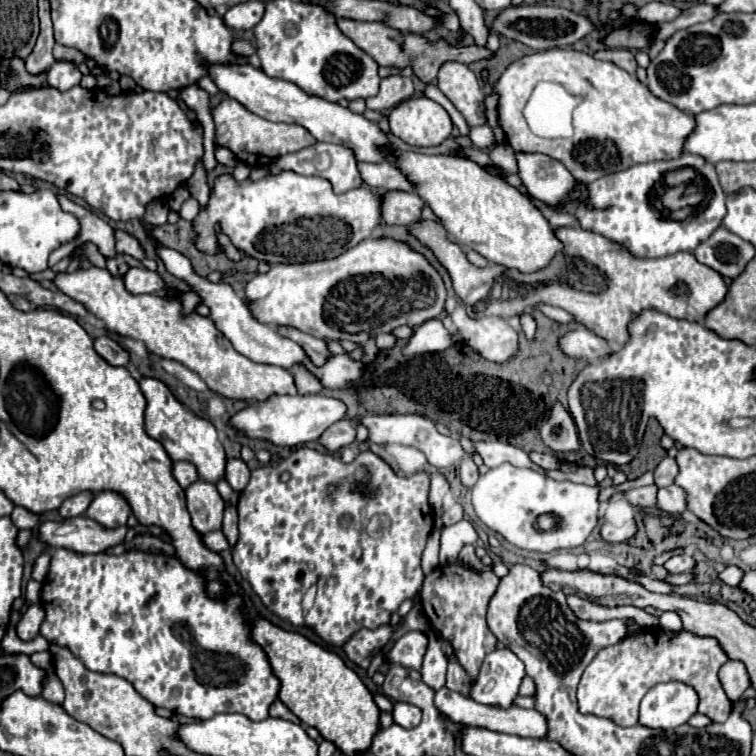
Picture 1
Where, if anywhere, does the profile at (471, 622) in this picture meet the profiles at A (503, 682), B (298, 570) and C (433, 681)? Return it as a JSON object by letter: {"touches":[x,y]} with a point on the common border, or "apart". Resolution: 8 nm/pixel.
{"A":{"touches":[481,665]},"B":{"touches":[422,584]},"C":{"touches":[438,635]}}

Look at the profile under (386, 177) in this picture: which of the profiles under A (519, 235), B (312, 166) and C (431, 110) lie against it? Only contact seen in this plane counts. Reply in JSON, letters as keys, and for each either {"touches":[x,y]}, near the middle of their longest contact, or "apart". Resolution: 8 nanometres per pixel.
{"A":{"touches":[404,175]},"B":{"touches":[359,174]},"C":"apart"}

